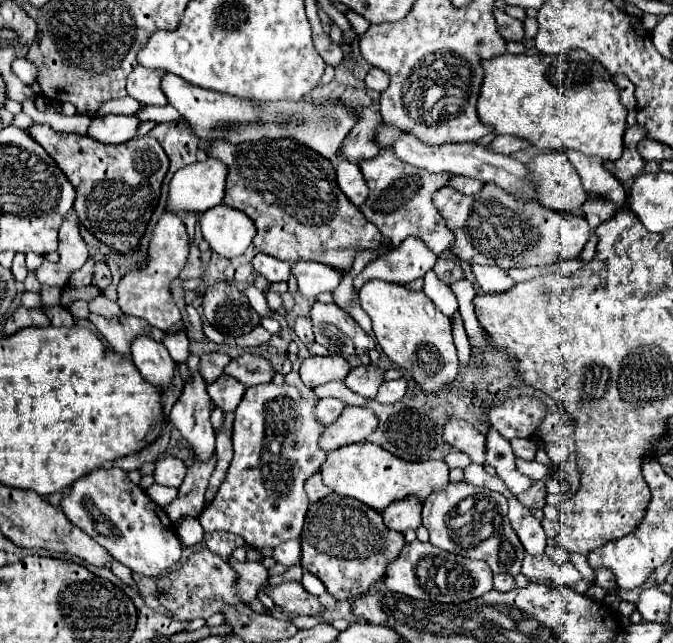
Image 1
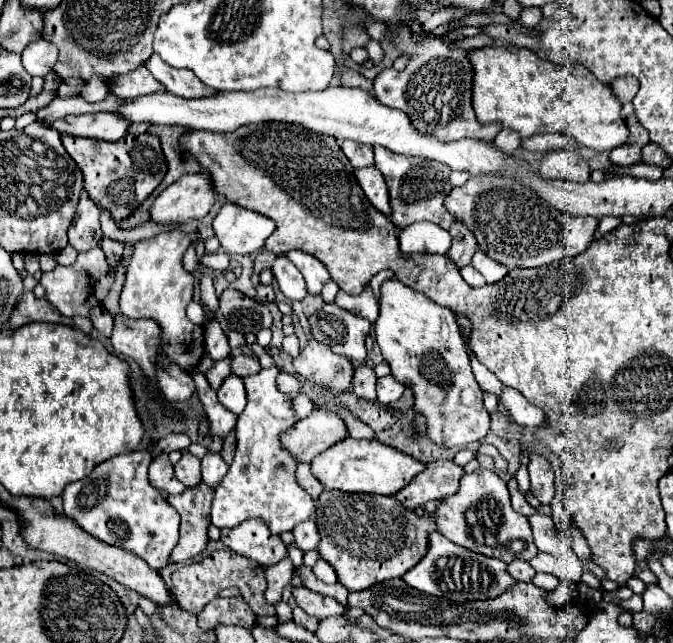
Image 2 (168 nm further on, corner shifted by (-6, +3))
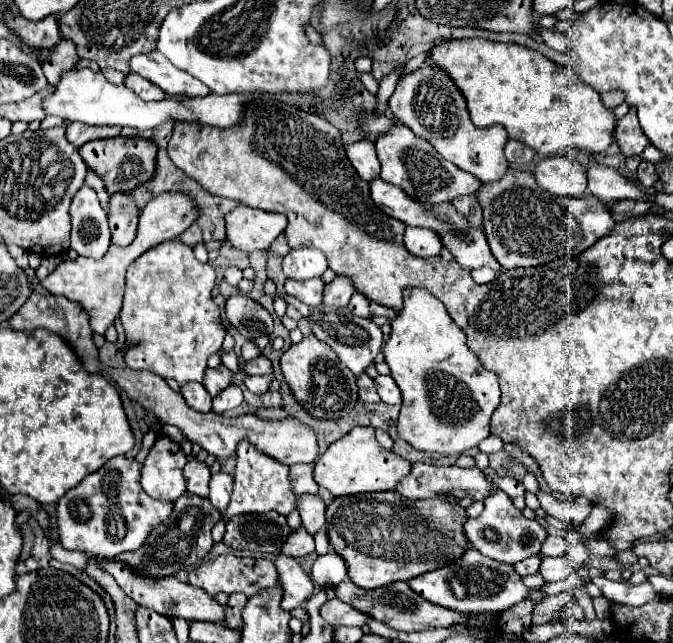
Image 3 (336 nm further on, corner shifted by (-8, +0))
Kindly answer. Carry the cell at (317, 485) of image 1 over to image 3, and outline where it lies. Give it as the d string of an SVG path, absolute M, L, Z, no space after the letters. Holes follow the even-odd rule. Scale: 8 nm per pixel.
M290 465L290 483L292 483L292 491L296 495L302 493L318 493L318 485L312 477L312 465Z

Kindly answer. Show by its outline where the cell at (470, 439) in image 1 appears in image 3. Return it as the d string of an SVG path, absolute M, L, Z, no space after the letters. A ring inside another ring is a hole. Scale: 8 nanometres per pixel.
M404 289L404 309L390 323L392 335L384 343L384 357L390 375L402 391L402 409L398 417L398 435L420 451L440 455L462 455L490 435L490 417L500 405L500 379L494 371L482 367L480 359L468 349L464 331L450 319L446 307L426 289Z

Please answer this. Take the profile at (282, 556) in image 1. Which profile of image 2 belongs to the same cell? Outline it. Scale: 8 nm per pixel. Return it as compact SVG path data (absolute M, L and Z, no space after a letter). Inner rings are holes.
M306 520L302 524L298 524L294 530L294 544L298 546L298 550L302 552L308 552L308 550L314 550L318 546L318 530L316 530L316 524L314 520Z

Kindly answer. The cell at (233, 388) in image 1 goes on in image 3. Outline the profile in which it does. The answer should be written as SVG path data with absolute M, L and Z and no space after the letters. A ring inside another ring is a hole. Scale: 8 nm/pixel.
M230 385L220 395L214 397L214 413L224 413L230 409L236 409L242 401L244 401L242 389L236 385Z

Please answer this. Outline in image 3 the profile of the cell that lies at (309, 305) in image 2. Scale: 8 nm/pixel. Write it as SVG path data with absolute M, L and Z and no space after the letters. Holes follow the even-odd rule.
M338 275L324 287L324 303L332 307L346 307L354 291L356 289L352 289L352 279L344 279L344 275Z

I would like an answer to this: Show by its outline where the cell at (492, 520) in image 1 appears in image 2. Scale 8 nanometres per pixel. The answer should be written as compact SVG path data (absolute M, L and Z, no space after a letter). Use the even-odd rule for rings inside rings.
M478 468L472 474L464 474L460 480L458 492L454 496L446 496L436 506L436 530L458 546L464 546L476 554L498 558L502 562L512 562L516 558L530 560L538 552L532 542L532 530L530 530L526 516L514 512L514 508L510 504L506 482L496 472L486 470L486 468ZM468 508L476 510L476 524L472 524L472 526L466 524L466 520L464 520L464 512ZM460 514L462 514L462 518L460 518ZM514 540L526 542L526 548L522 550L522 554L510 552L510 542L514 542Z

